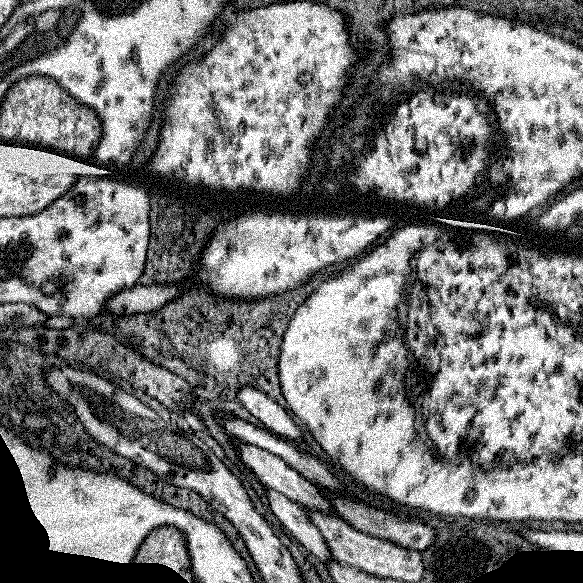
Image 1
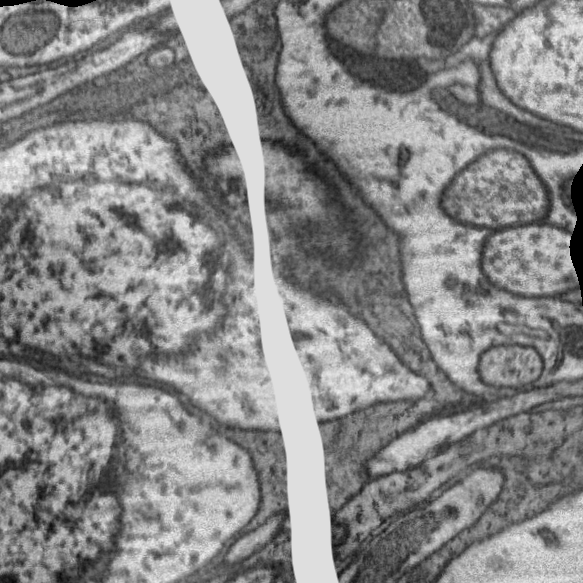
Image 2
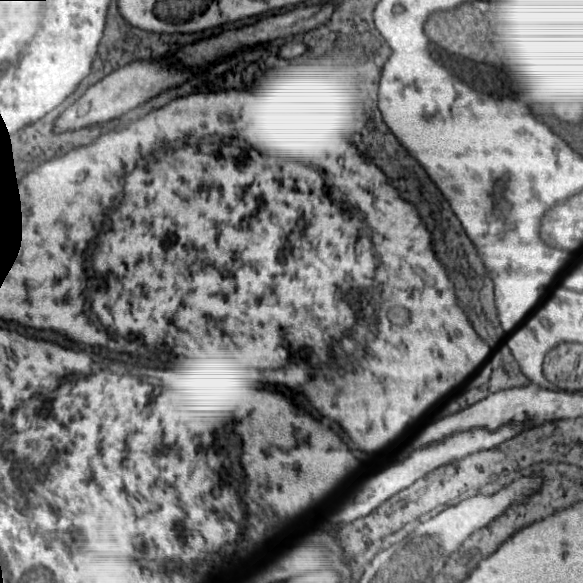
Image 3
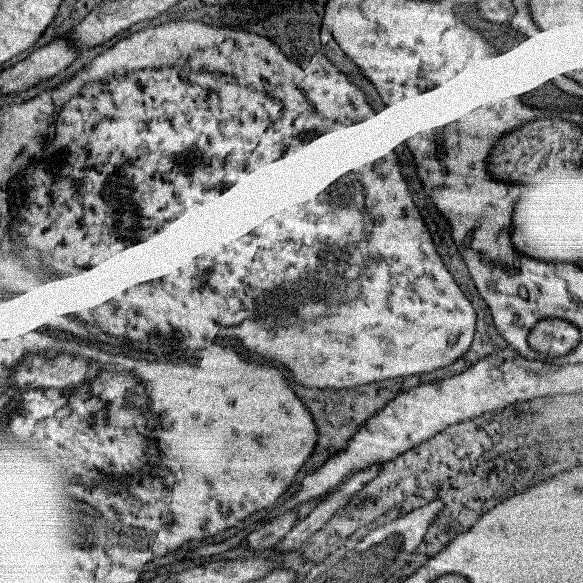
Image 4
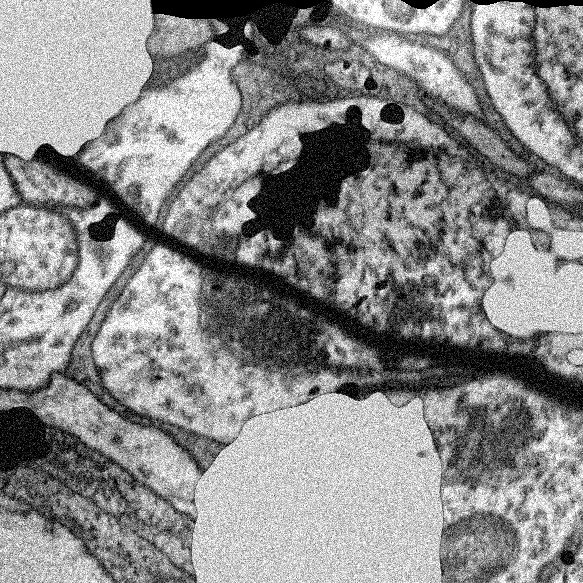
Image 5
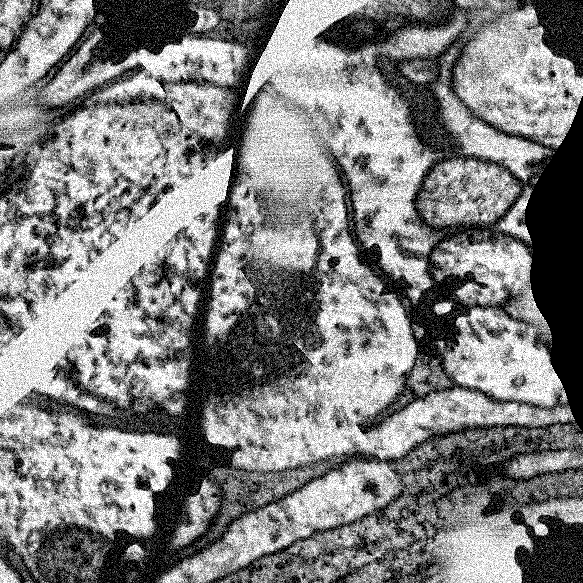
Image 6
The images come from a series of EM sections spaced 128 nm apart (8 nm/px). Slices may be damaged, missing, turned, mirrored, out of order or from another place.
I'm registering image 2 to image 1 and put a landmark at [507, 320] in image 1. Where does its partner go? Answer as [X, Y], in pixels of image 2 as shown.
[31, 475]

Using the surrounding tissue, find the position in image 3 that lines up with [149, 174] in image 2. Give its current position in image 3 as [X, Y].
[280, 164]

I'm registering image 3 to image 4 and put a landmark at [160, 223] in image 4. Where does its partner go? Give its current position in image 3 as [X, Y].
[219, 286]

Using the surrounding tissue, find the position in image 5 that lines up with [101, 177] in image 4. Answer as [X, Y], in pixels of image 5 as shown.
[441, 269]

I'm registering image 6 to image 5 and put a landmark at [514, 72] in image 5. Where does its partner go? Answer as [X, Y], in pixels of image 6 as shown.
[43, 21]

